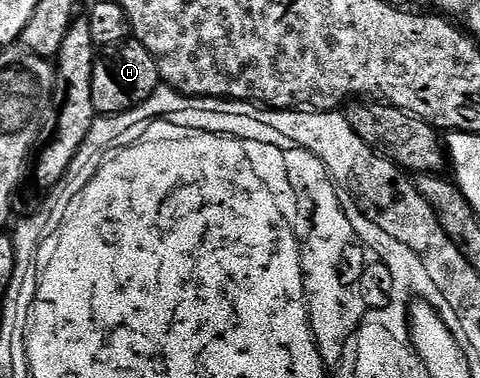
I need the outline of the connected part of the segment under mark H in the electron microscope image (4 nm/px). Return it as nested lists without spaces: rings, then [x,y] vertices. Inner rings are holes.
[[[122,40],[118,44],[101,49],[94,57],[92,102],[95,113],[118,116],[122,112],[130,112],[155,95],[159,87],[158,63],[139,40]]]

